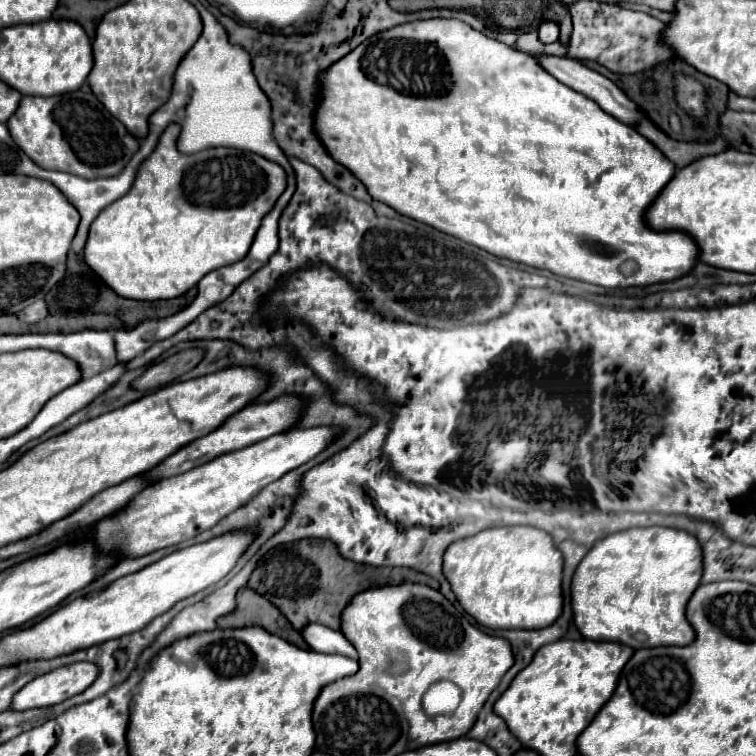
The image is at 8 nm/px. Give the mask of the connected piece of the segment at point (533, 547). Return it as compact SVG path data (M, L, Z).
M533 526L487 528L475 536L453 542L443 556L443 572L463 610L491 630L547 628L563 610L563 554L545 530Z

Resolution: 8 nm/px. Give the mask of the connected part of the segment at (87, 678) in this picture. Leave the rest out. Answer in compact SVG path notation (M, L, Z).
M75 662L61 666L31 680L13 698L13 710L29 710L55 706L75 694L81 694L99 676L99 666L91 662Z

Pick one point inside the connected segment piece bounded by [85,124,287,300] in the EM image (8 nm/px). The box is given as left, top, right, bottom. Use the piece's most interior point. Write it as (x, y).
(147, 246)

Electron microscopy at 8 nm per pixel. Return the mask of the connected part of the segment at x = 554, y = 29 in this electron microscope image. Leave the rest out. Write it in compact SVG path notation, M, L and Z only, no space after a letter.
M549 20L541 22L541 26L539 26L539 40L543 44L557 42L559 40L559 26L555 22L549 22Z

